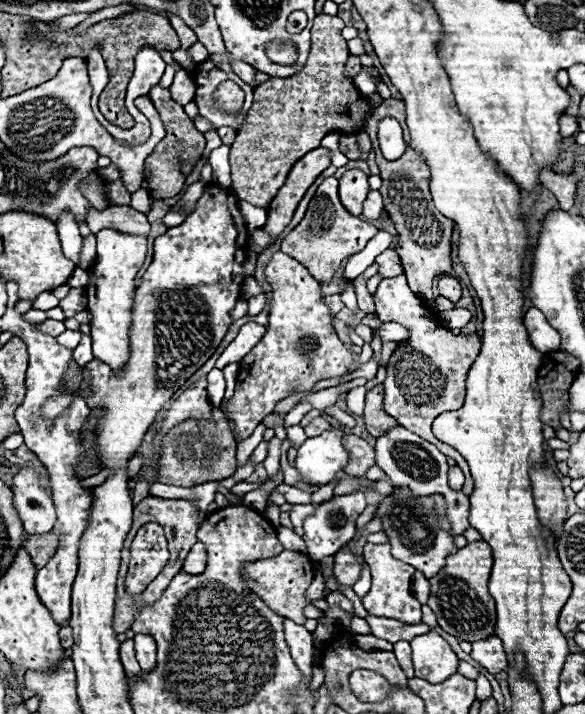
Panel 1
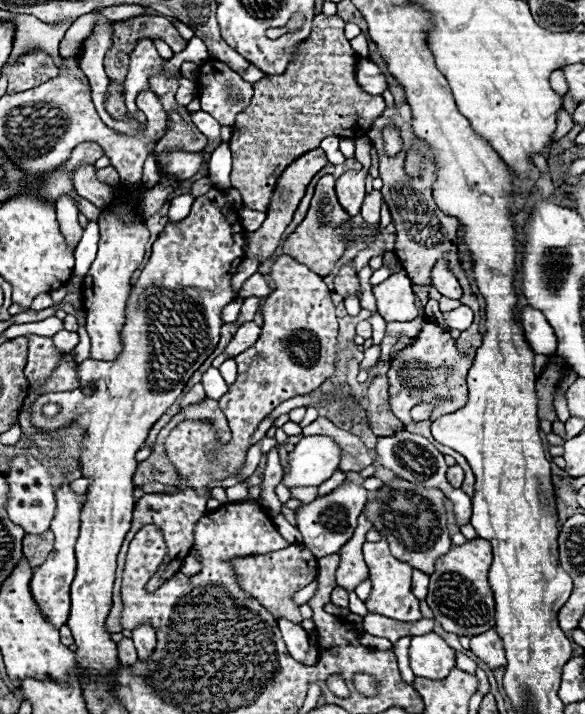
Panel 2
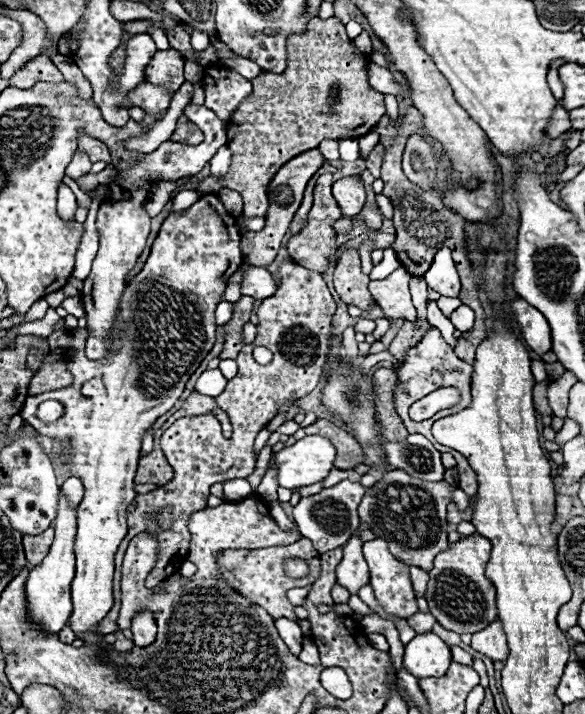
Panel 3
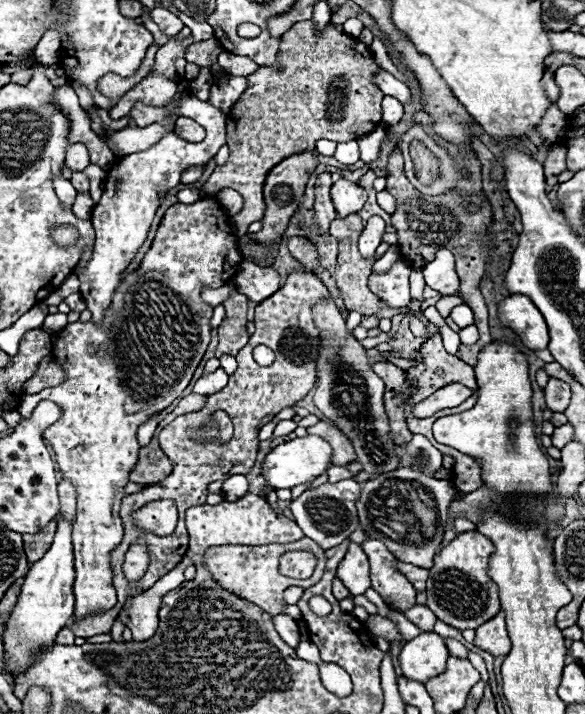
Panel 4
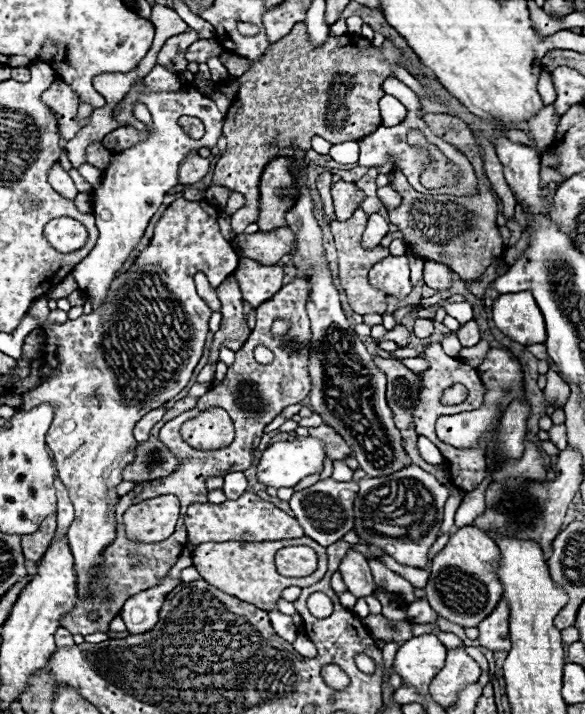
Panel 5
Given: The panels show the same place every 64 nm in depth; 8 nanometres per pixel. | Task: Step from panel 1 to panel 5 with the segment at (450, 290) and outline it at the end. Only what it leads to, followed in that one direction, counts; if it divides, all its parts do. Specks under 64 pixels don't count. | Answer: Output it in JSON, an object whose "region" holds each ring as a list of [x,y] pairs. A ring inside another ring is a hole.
{"region":[[[426,262],[424,282],[434,290],[448,290],[452,286],[452,270],[444,262]]]}

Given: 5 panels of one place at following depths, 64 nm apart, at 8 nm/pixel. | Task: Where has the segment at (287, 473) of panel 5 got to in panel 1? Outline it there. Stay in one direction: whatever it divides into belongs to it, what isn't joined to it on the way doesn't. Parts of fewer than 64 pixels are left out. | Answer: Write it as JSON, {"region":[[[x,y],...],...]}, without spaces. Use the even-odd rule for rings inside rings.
{"region":[[[330,428],[316,438],[308,438],[296,456],[296,470],[310,484],[328,484],[348,464],[348,452],[342,442],[344,432]]]}

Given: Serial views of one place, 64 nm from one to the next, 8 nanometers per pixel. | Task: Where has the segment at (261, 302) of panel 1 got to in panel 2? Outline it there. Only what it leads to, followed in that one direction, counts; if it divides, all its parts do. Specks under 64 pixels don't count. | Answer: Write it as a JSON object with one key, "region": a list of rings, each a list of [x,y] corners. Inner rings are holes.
{"region":[[[246,298],[244,300],[244,304],[242,304],[242,310],[240,310],[240,316],[238,316],[238,322],[242,324],[242,322],[248,322],[248,320],[252,320],[254,318],[254,314],[258,312],[258,308],[260,308],[260,302],[262,302],[262,298]]]}

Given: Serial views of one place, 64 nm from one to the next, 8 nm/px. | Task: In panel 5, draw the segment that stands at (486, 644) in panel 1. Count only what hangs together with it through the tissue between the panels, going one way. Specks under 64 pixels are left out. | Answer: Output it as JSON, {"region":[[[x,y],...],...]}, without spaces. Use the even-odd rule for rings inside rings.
{"region":[[[504,600],[496,606],[496,610],[478,626],[478,644],[492,652],[508,652],[508,606]]]}

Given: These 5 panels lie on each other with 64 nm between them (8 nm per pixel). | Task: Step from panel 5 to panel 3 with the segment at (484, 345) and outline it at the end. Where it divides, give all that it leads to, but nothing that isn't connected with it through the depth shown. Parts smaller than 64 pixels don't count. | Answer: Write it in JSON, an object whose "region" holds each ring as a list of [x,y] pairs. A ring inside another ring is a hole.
{"region":[[[408,106],[406,112],[402,114],[402,118],[398,120],[390,120],[388,116],[380,118],[380,122],[372,128],[372,132],[380,134],[380,144],[384,144],[384,130],[394,130],[394,136],[392,138],[392,146],[386,148],[384,152],[384,160],[382,160],[382,180],[384,180],[384,190],[382,194],[390,198],[392,206],[394,206],[394,226],[396,226],[396,242],[392,244],[394,252],[398,254],[398,260],[402,262],[402,266],[412,274],[412,276],[422,276],[428,268],[430,268],[430,262],[434,260],[434,254],[440,250],[440,248],[450,248],[452,250],[452,258],[454,258],[454,264],[456,264],[456,270],[460,274],[461,292],[459,299],[462,304],[470,306],[470,308],[476,312],[476,322],[470,330],[470,336],[468,338],[458,338],[458,346],[456,346],[456,354],[458,358],[462,358],[464,362],[472,364],[474,362],[474,352],[478,346],[470,346],[470,344],[480,344],[484,338],[486,338],[486,330],[484,330],[484,308],[478,300],[478,292],[476,292],[476,278],[472,274],[472,266],[470,266],[470,260],[466,256],[466,236],[464,236],[464,226],[468,226],[468,222],[458,216],[456,212],[448,210],[446,206],[442,206],[442,200],[438,196],[436,190],[422,190],[420,186],[412,184],[404,172],[402,172],[402,152],[404,152],[404,146],[406,146],[406,140],[408,136],[416,134],[420,128],[420,114],[414,106]]]}

